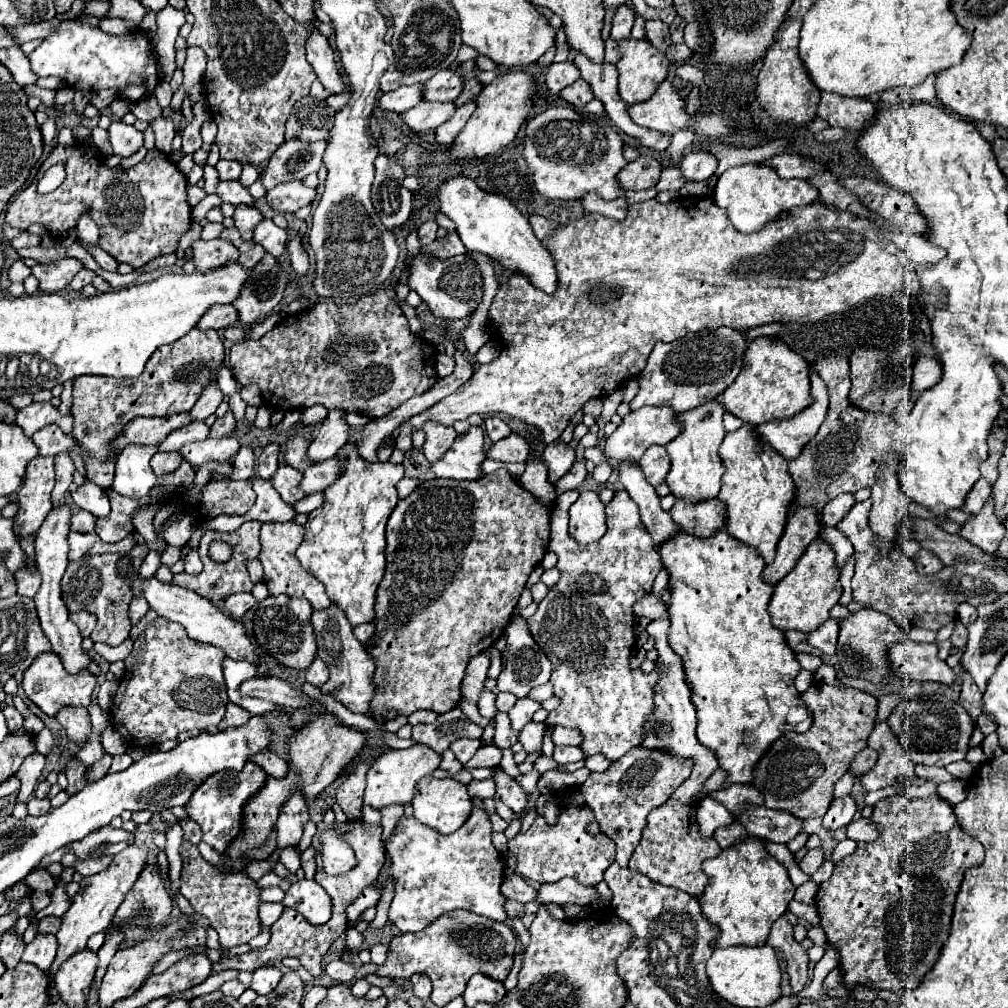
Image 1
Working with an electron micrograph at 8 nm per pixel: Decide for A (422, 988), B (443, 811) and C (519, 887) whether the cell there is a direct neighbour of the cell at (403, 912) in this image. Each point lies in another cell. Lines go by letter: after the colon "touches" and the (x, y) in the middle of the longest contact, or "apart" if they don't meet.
A: apart
B: touches (437, 830)
C: touches (500, 888)

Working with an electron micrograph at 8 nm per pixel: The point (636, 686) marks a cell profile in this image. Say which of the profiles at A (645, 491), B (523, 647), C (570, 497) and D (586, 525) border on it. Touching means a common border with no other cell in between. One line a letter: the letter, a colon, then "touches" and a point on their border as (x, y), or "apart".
A: touches (640, 518)
B: touches (540, 649)
C: touches (560, 509)
D: touches (587, 543)

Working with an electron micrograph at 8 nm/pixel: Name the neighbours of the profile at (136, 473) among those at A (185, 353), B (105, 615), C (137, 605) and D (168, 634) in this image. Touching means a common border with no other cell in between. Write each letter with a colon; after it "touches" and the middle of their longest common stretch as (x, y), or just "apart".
A: touches (114, 467)
B: apart
C: apart
D: apart

